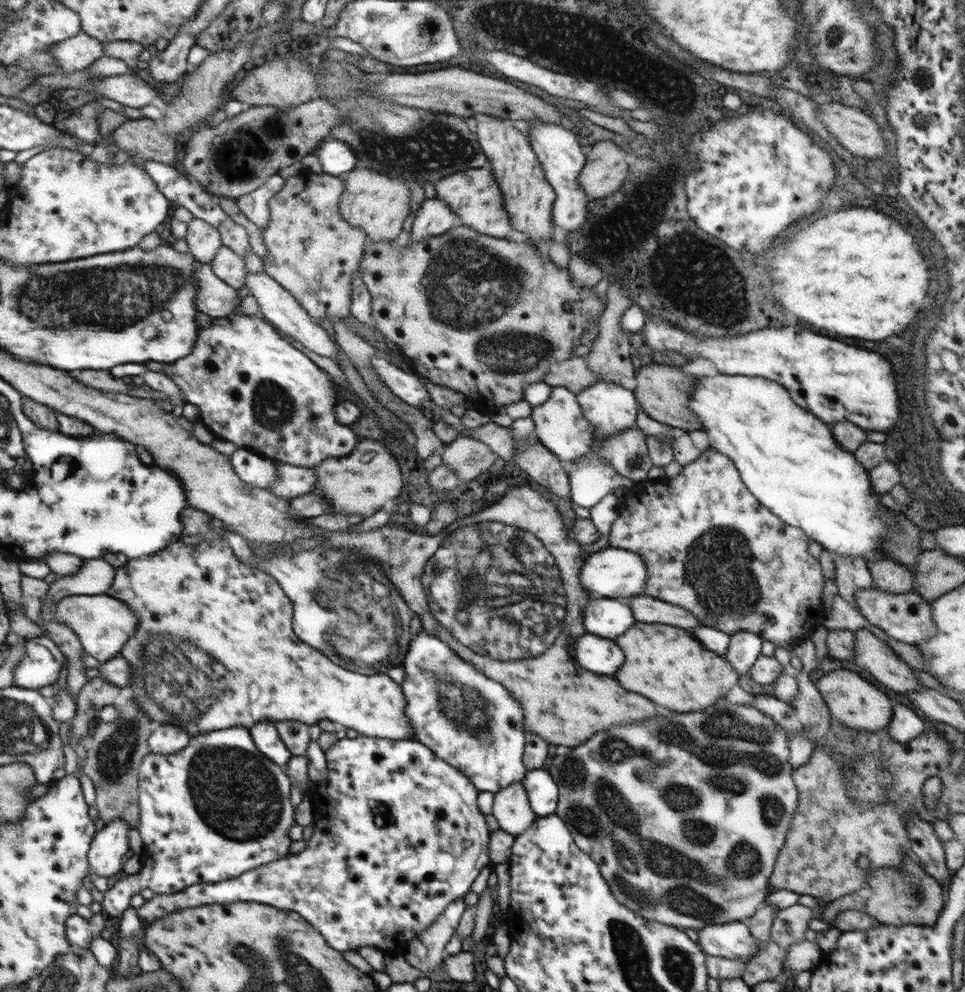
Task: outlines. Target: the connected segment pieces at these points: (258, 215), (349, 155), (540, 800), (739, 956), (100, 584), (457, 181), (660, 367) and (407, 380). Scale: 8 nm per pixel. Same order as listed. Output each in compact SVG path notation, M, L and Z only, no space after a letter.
M275 174L259 190L236 199L245 218L261 228L262 232L263 228L270 226L271 199L281 192L285 185L286 179Z
M335 138L324 140L314 154L318 156L323 172L333 176L344 177L360 164L355 149L347 142Z
M543 768L526 771L525 778L521 780L537 817L555 812L558 788L552 780L551 775Z
M743 921L715 922L696 932L703 952L713 957L747 964L758 946Z
M83 560L83 567L75 574L61 577L51 582L47 596L44 598L40 618L47 622L56 620L54 608L67 596L108 594L116 577L116 569L107 560Z
M487 167L462 170L436 180L434 188L438 199L444 200L456 214L461 225L475 232L504 239L514 230L510 216L504 209L504 198L494 174Z
M651 363L636 370L634 379L636 385L632 393L635 395L639 412L671 428L679 428L685 432L702 430L697 416L687 408L696 382L695 376L683 373L676 366Z
M379 355L371 357L371 365L376 368L376 372L391 392L403 402L418 407L422 400L429 399L423 383L413 373L401 371L399 367Z

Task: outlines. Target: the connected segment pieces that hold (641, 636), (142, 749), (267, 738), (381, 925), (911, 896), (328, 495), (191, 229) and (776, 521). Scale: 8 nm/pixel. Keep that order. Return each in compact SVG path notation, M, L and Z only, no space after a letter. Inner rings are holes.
M635 624L627 636L617 636L619 648L627 652L627 664L623 672L615 672L615 680L631 692L647 696L657 706L675 712L695 712L711 706L715 698L737 682L737 673L722 656L705 650L689 632L665 624Z
M129 699L118 708L119 718L113 723L101 722L92 736L88 755L83 760L85 774L95 780L97 806L103 808L101 816L107 824L117 817L127 819L130 828L140 823L140 768L144 758L152 752L149 739L153 732L154 720L135 700Z
M264 720L254 724L250 731L259 750L272 761L275 761L275 764L286 768L286 764L291 760L293 753L283 742L276 723L272 720Z
M359 735L355 738L339 739L329 750L324 751L328 762L328 779L322 785L308 787L307 793L314 809L313 823L315 832L308 841L307 848L300 853L289 854L284 859L274 860L262 867L251 869L237 878L221 881L215 884L193 885L185 891L175 894L154 893L153 898L137 909L141 922L151 924L175 914L185 908L195 908L211 904L235 904L237 902L251 902L267 904L285 912L297 912L309 924L313 924L321 932L326 941L340 952L358 951L359 947L375 945L379 949L391 948L393 955L402 956L407 952L405 946L411 938L418 938L442 915L447 904L454 903L455 898L461 898L471 882L477 878L479 870L487 864L487 847L490 840L489 830L485 826L484 814L479 812L475 798L477 789L459 769L452 767L447 761L441 760L434 752L415 740L391 740L389 738L375 738Z
M906 854L901 866L896 868L870 868L866 875L866 886L871 895L864 902L863 912L883 925L918 925L933 927L943 906L943 892L934 878L929 878L925 869L914 857Z
M361 440L350 456L327 459L325 463L315 466L315 470L319 481L313 493L330 502L332 514L359 514L367 518L379 512L391 498L395 498L403 484L391 448L377 440Z
M194 218L188 224L186 239L190 246L190 253L194 254L199 262L205 264L213 262L219 249L224 245L219 229L200 218Z
M708 447L707 450L700 452L700 455L693 462L682 466L682 470L677 475L669 478L667 484L658 484L655 480L648 480L637 483L637 486L627 491L622 501L619 502L618 515L611 523L608 535L609 547L634 552L645 563L647 575L645 575L643 594L669 604L677 604L681 608L687 608L703 626L716 628L729 636L737 631L749 631L759 635L762 640L773 643L775 647L780 646L791 651L789 646L793 646L793 642L797 642L801 638L807 638L811 628L821 623L817 620L821 618L823 576L821 576L821 570L819 570L818 559L813 558L807 552L811 540L802 529L795 528L794 525L782 521L751 494L750 490L743 485L741 475L735 468L734 462L727 455L715 449Z

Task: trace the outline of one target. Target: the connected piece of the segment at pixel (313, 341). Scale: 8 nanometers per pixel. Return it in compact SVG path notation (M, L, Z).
M265 271L263 273L248 273L247 275L247 288L250 289L251 296L253 296L259 304L259 313L263 314L269 319L276 328L291 336L294 340L300 342L307 349L327 358L332 359L334 362L339 358L339 344L333 340L331 334L321 328L309 313L305 310L297 298L291 294L282 284L279 284L271 275Z

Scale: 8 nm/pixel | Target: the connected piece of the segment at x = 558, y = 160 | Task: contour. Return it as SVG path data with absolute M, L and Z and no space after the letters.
M529 120L528 139L531 140L531 146L544 170L546 180L553 185L555 189L555 202L553 204L553 221L556 228L561 233L571 232L579 228L585 218L587 218L587 192L580 187L579 176L586 164L585 154L581 152L579 144L575 144L575 136L571 136L569 130L563 126L553 126L548 122L540 120Z

